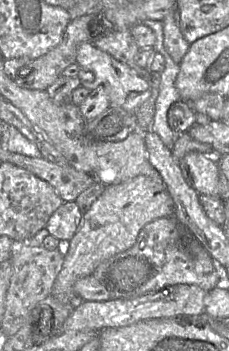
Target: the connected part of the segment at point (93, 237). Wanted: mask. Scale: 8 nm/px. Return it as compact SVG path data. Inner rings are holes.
M140 175L121 184L105 187L100 197L82 215L78 230L69 240L51 296L74 308L78 302L82 302L73 291L78 279L91 275L103 261L132 247L147 223L158 218L174 217L174 211L173 198L163 180Z

